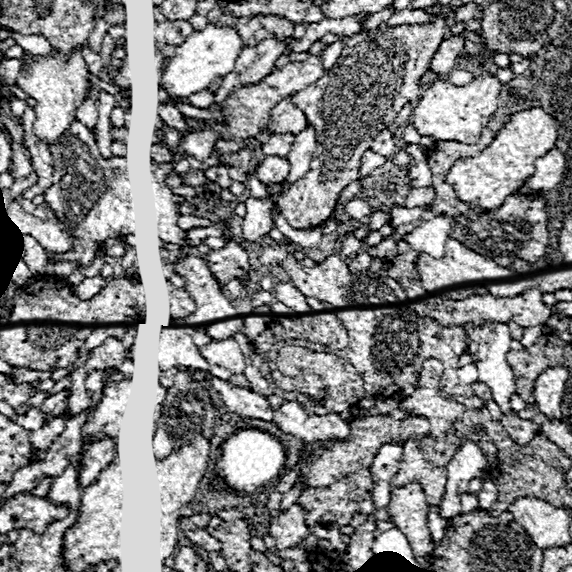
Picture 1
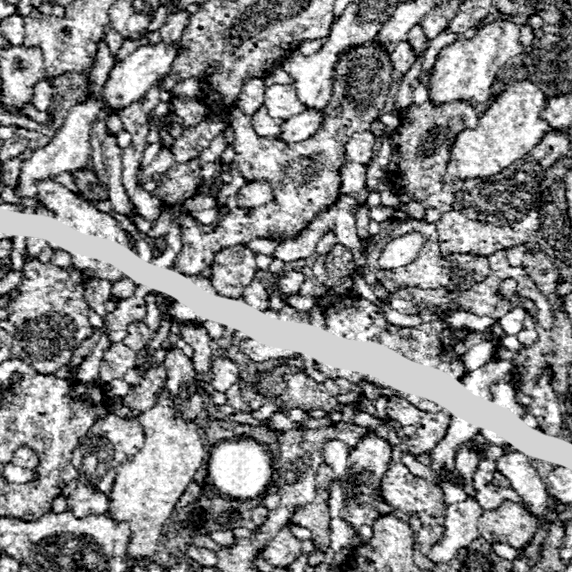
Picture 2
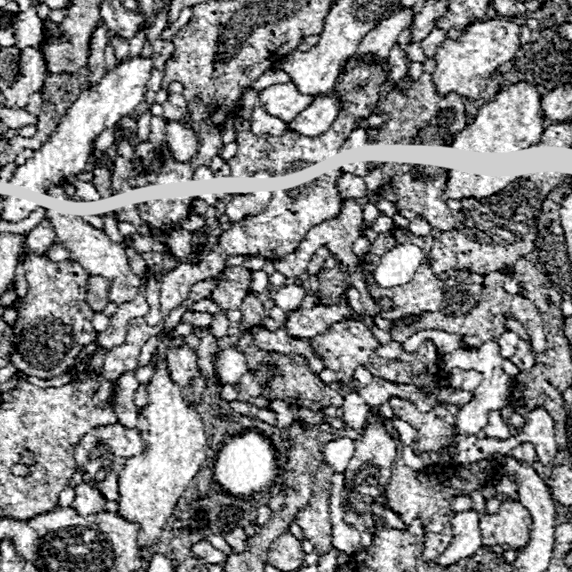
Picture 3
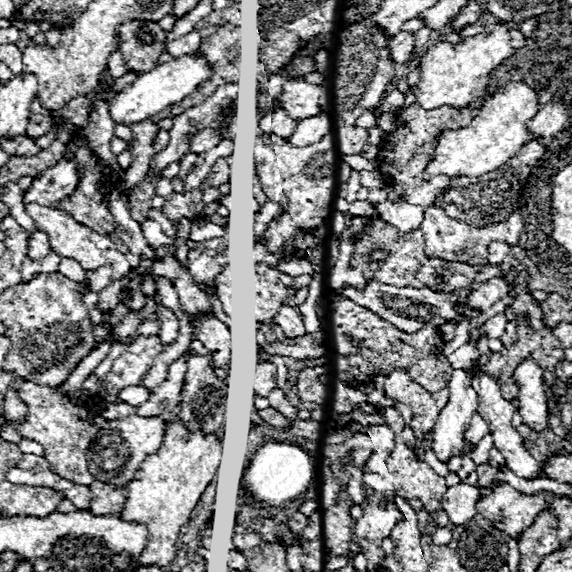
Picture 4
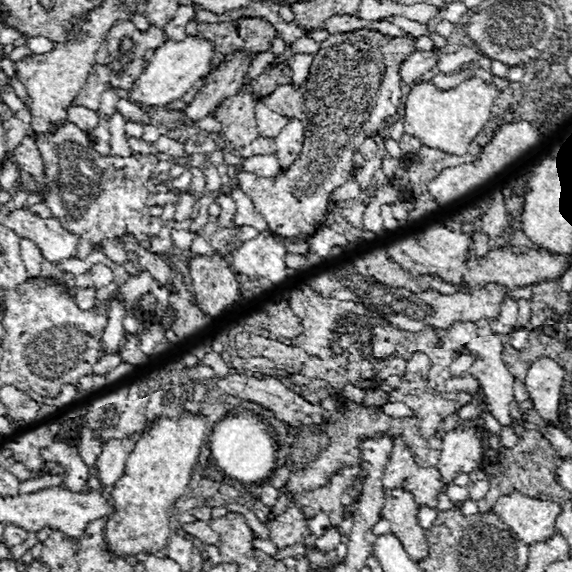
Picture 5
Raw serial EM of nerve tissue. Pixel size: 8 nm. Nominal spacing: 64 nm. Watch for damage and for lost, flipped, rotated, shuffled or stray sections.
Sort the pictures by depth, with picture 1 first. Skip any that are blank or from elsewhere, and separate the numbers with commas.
1, 5, 4, 2, 3

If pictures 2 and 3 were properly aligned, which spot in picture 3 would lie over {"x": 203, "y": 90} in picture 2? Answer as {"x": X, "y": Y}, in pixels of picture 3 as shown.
{"x": 198, "y": 94}

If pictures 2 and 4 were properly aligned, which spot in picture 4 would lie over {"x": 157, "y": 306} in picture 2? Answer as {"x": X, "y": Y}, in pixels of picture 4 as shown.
{"x": 170, "y": 310}

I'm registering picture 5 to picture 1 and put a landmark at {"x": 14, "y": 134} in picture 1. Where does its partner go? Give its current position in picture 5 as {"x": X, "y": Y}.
{"x": 11, "y": 138}

